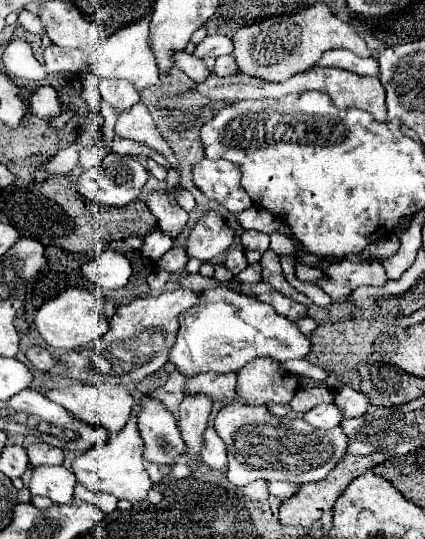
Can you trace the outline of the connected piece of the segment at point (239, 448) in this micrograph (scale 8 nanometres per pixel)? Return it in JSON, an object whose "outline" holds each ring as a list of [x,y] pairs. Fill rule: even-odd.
{"outline":[[[229,403],[215,417],[215,431],[227,445],[228,480],[237,487],[245,486],[255,480],[269,481],[269,494],[289,499],[299,489],[297,483],[321,481],[339,459],[347,457],[347,435],[333,427],[329,431],[319,431],[309,427],[301,417],[277,417],[269,413],[267,407],[251,407],[247,403]],[[255,467],[255,469],[248,469]],[[295,481],[295,483],[283,483]]]}

